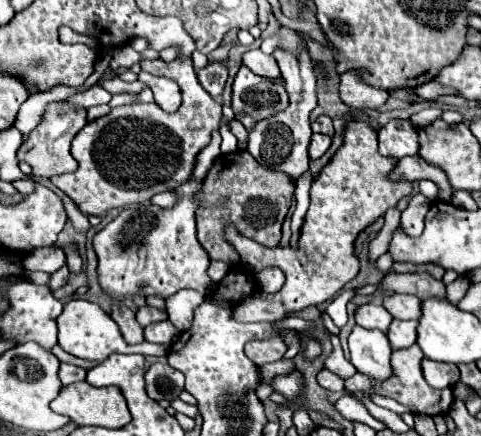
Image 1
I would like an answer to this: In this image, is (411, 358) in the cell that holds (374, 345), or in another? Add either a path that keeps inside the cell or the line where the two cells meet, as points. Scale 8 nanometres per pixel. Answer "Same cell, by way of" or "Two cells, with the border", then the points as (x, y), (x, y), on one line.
Two cells, with the border (357, 372), (364, 374), (376, 383), (388, 380), (393, 376), (391, 366), (392, 351)

